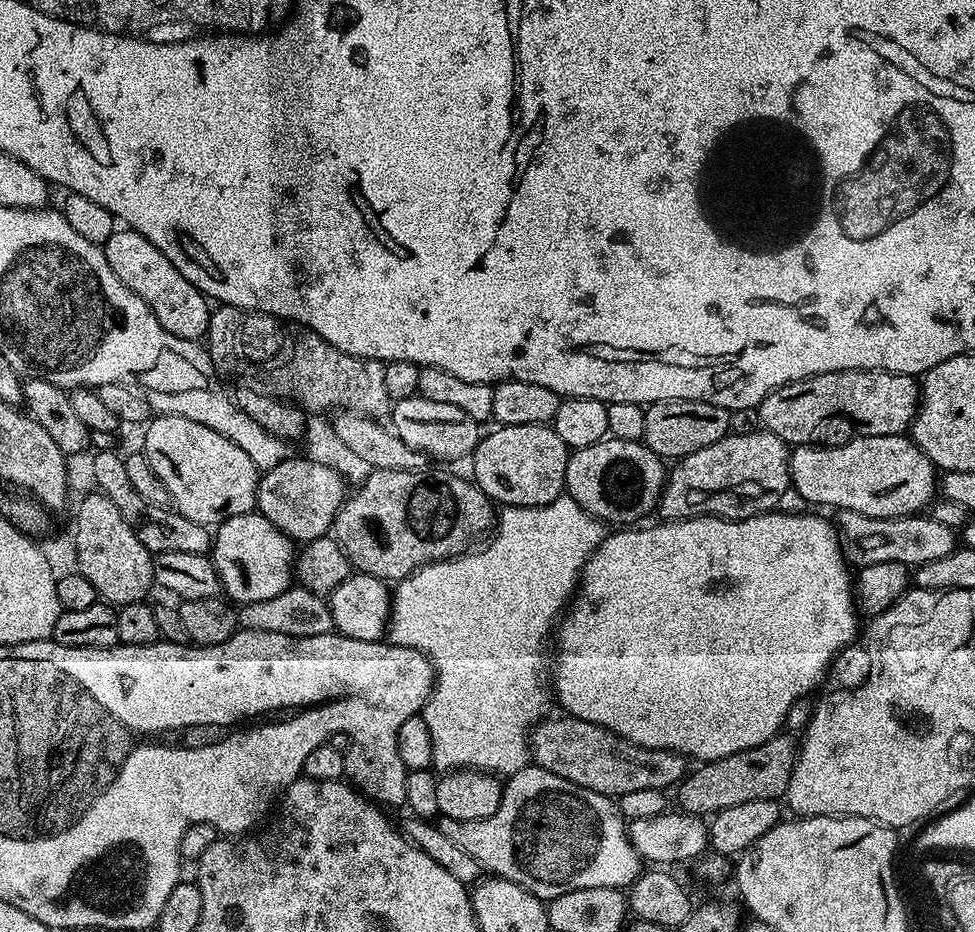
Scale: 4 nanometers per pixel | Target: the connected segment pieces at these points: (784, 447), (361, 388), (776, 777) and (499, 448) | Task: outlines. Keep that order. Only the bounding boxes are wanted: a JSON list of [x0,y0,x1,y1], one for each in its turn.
[[658,430,792,521],[206,307,394,418],[675,734,798,818],[472,424,570,506]]

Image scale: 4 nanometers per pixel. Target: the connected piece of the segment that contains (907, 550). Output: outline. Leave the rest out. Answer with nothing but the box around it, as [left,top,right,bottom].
[834,512,958,569]

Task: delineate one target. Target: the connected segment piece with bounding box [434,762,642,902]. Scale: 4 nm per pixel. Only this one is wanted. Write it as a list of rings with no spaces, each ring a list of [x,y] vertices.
[[[529,763],[522,770],[503,781],[498,810],[481,820],[459,820],[439,815],[435,826],[446,838],[451,838],[466,854],[478,858],[485,873],[501,880],[509,880],[532,892],[542,901],[558,898],[558,894],[570,894],[570,890],[586,890],[594,886],[627,889],[640,877],[642,861],[628,837],[628,826],[620,813],[619,803],[611,796],[603,796],[594,790],[574,786]]]

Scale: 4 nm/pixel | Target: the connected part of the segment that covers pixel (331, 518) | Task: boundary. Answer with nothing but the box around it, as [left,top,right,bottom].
[256,458,346,542]

